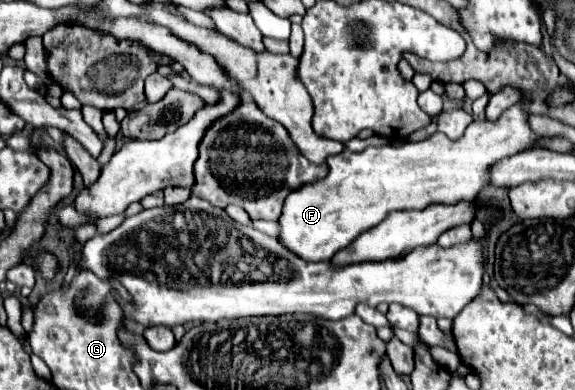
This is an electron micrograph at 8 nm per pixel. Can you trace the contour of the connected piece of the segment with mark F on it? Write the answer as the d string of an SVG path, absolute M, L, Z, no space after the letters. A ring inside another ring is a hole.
M520 104L506 110L496 122L473 121L462 138L450 140L434 132L420 142L400 146L366 148L362 152L342 150L327 158L328 176L290 192L278 218L282 244L298 252L302 260L330 260L334 252L348 246L358 234L378 226L392 210L422 210L430 204L470 202L488 184L488 168L506 156L518 154L534 144L536 134L526 122Z

